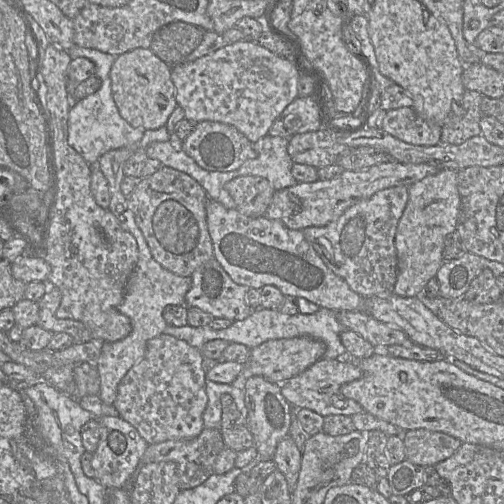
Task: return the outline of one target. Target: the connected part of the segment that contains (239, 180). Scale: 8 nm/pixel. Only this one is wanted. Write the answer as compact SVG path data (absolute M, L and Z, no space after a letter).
M252 175L236 177L224 187L235 202L235 209L249 217L265 215L275 192L267 179Z

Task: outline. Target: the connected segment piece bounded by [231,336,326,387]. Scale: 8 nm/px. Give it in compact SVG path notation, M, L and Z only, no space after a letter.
M308 336L265 341L250 349L240 374L231 384L244 387L246 381L253 376L261 376L269 382L281 384L316 363L324 356L325 351L326 345L321 340Z

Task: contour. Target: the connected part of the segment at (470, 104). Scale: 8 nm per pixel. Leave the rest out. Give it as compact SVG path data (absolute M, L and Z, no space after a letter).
M466 90L459 102L452 102L451 112L441 127L439 144L458 145L481 135L480 104L484 95L477 91Z

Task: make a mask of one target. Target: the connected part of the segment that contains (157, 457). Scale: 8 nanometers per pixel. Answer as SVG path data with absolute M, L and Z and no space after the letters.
M204 427L201 433L192 439L168 440L149 444L133 475L138 475L140 468L149 463L174 462L178 470L180 490L191 489L201 485L214 474L216 459L224 448L220 429Z

